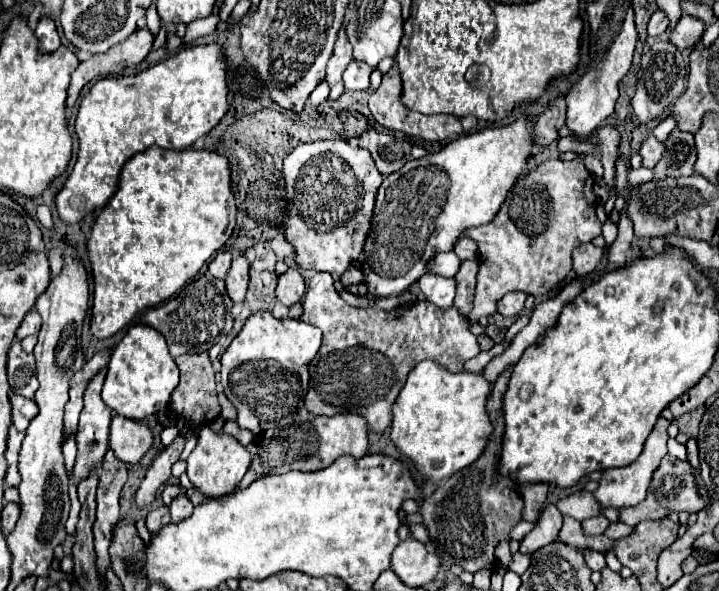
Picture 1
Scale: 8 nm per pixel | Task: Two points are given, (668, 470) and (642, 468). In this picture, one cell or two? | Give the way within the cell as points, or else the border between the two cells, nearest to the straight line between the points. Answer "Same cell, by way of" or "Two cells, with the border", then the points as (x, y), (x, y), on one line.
Two cells, with the border (620, 510), (636, 506), (636, 504), (640, 504), (640, 502), (646, 499), (653, 473), (658, 469), (662, 458), (667, 453)

